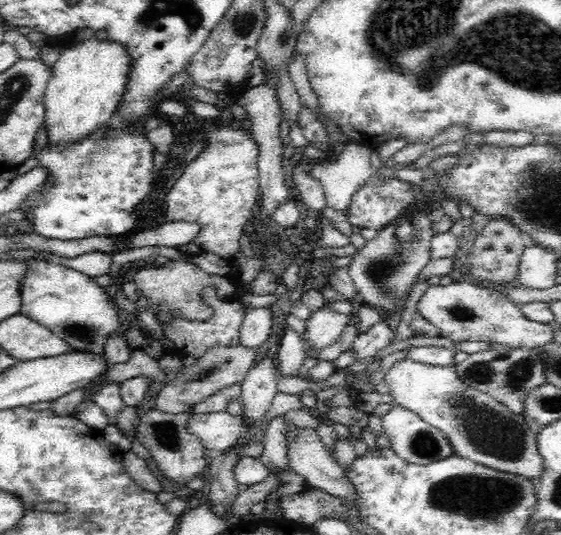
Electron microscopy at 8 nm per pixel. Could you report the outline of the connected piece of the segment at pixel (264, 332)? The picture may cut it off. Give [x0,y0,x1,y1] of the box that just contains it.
[239,305,273,347]

